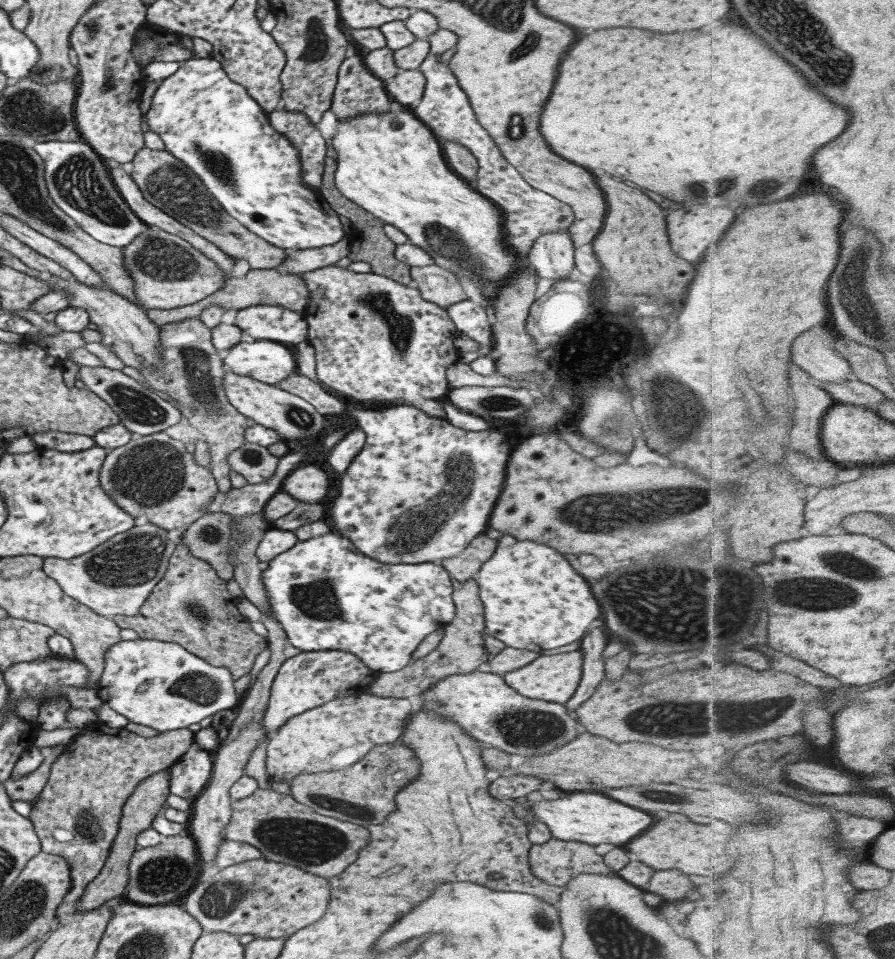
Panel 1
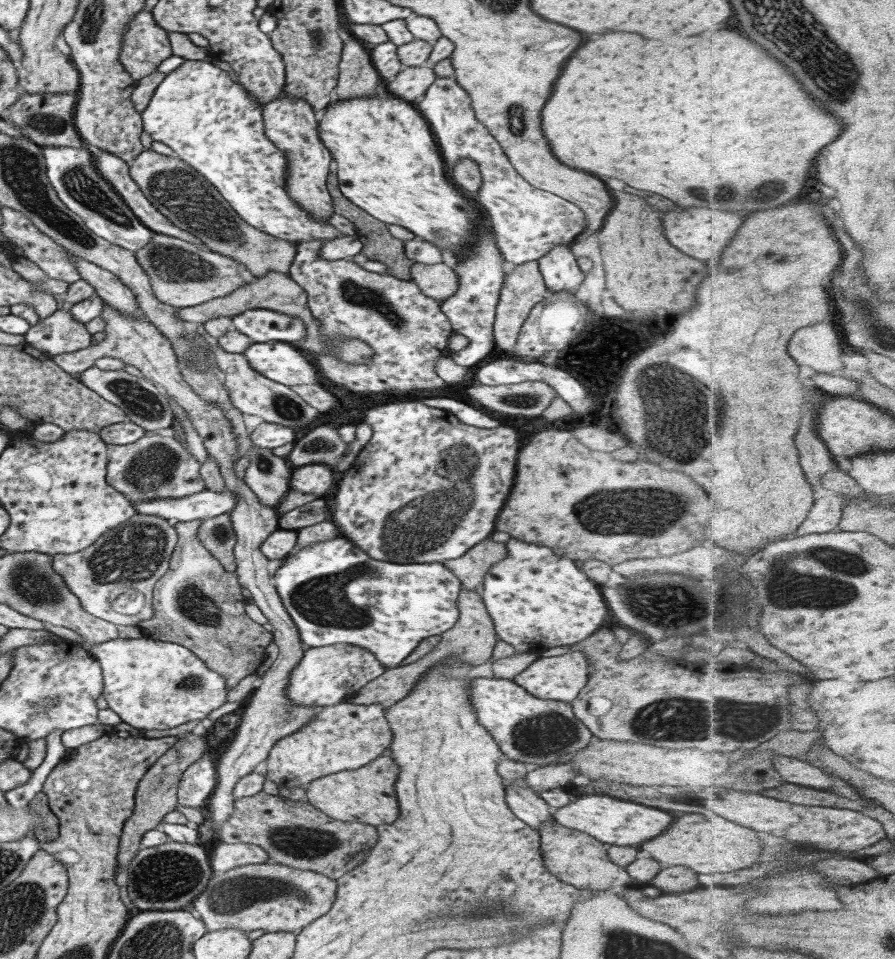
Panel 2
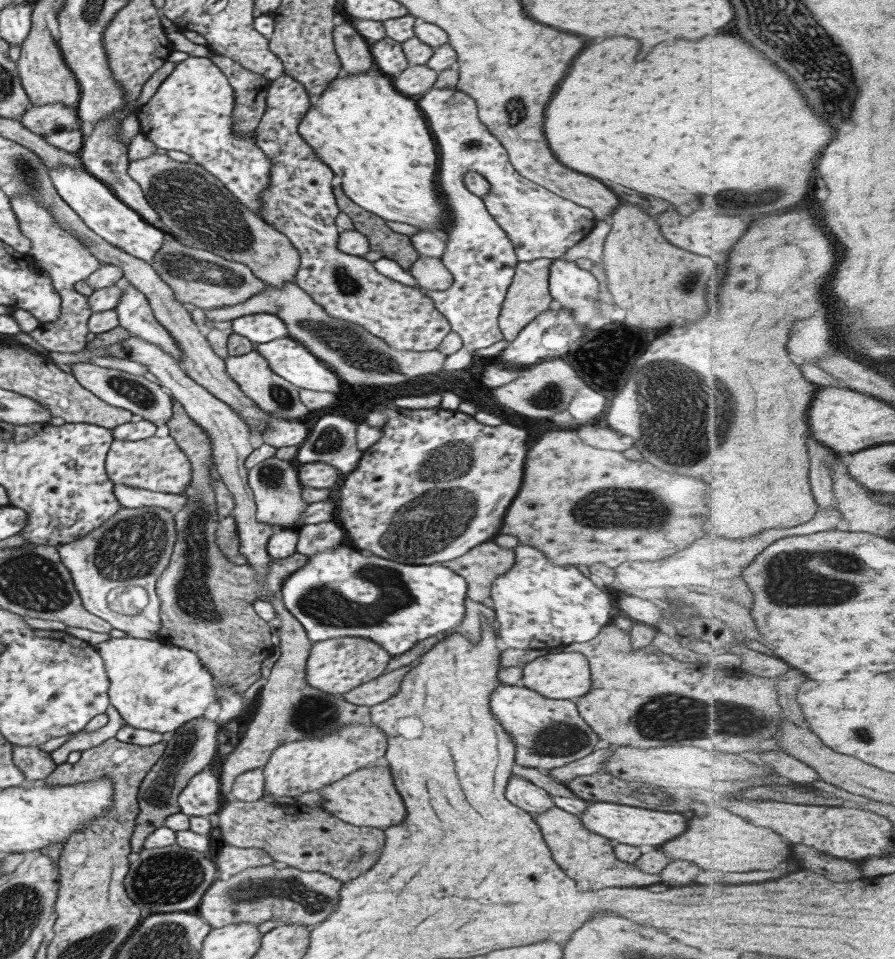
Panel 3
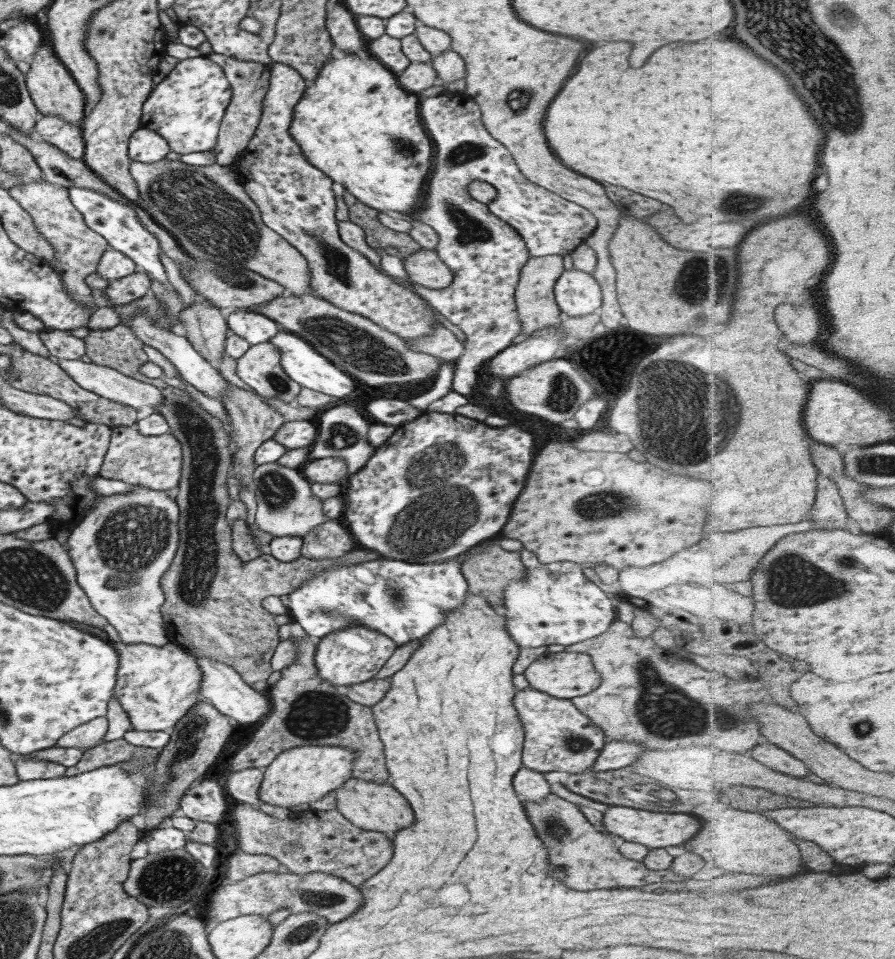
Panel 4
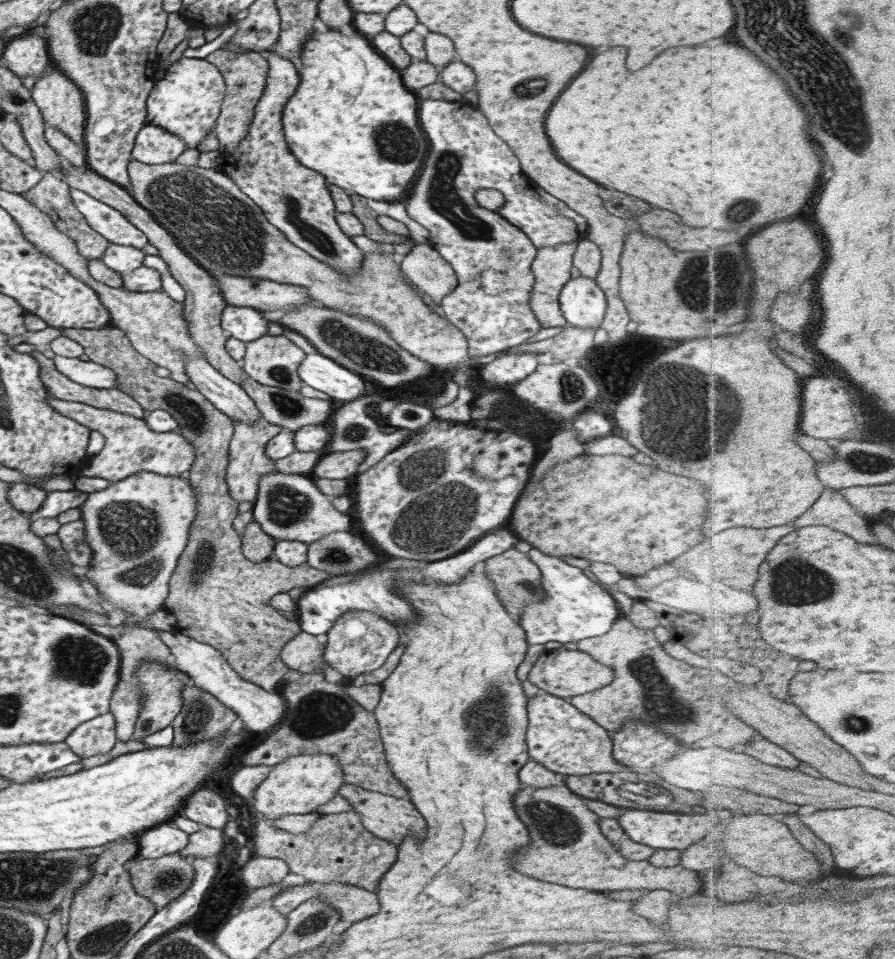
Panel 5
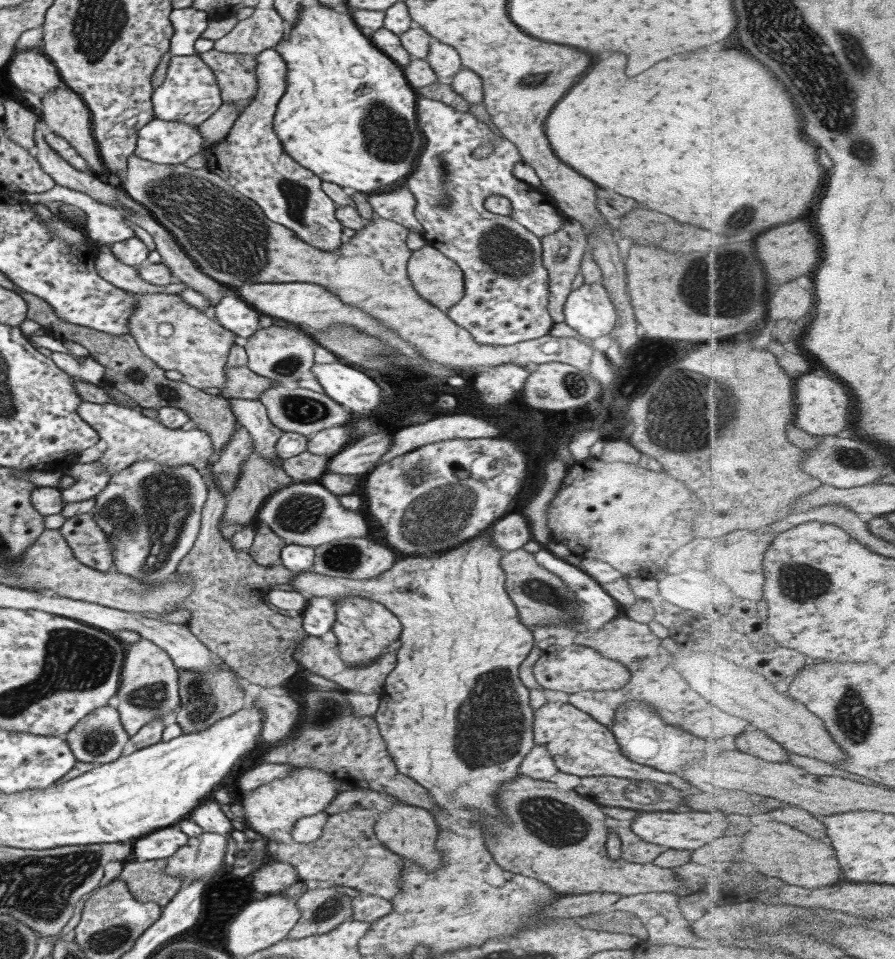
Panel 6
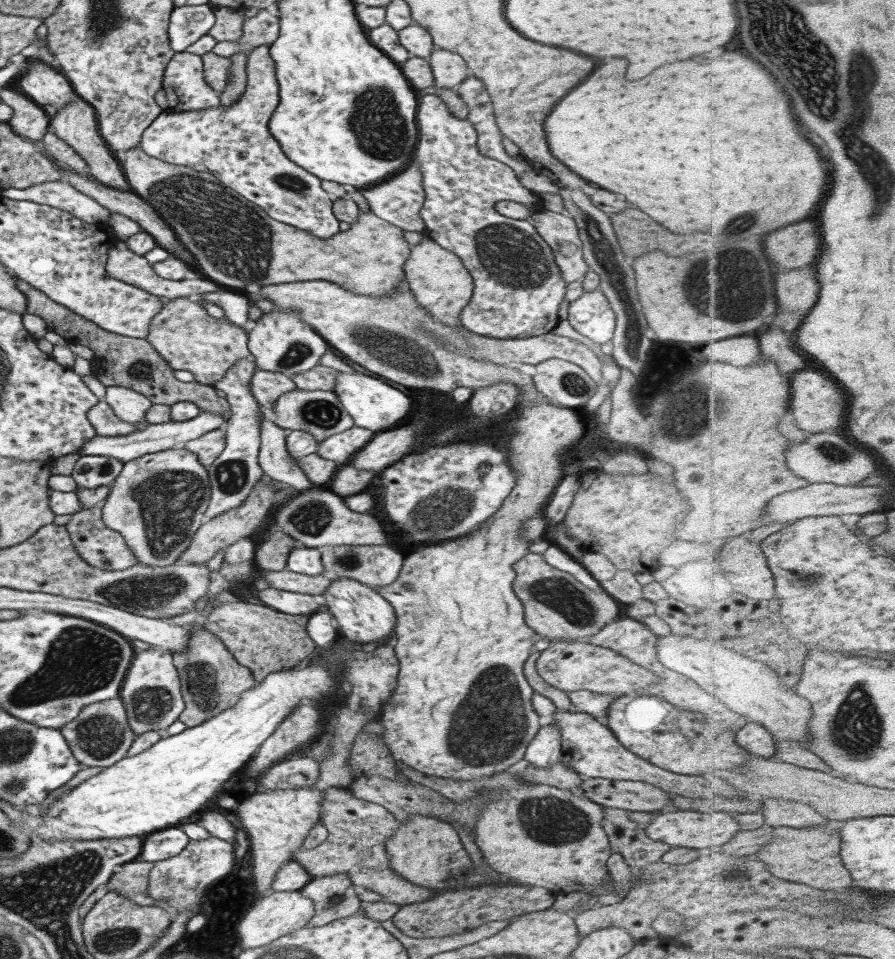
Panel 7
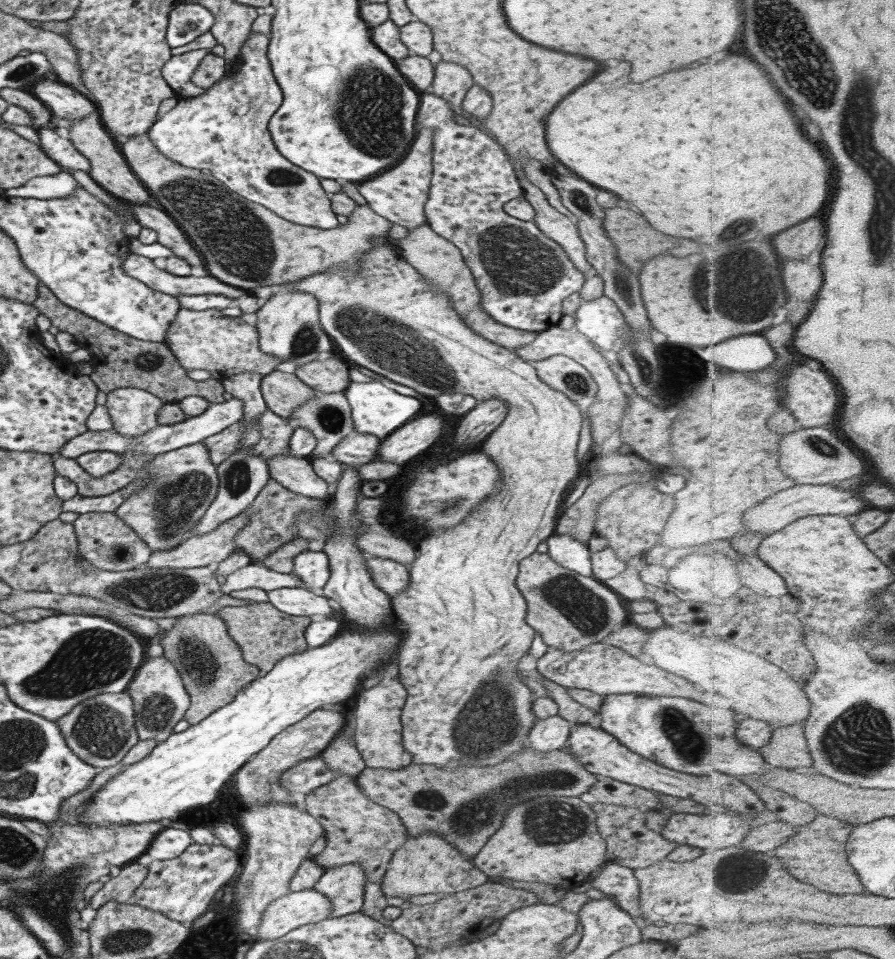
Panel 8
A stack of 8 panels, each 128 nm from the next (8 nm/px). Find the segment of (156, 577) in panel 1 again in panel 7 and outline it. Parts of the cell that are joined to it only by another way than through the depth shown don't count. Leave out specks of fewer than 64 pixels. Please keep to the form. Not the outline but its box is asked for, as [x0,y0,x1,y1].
[101,446,211,735]

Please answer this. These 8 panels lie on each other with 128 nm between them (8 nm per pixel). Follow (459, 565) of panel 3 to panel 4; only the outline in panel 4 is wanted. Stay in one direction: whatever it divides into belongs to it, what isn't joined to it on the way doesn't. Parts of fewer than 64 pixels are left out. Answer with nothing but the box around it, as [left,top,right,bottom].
[456,544,526,606]

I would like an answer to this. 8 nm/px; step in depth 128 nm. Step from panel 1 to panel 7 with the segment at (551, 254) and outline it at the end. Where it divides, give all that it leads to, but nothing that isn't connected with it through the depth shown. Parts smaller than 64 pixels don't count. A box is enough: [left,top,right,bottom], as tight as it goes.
[568,288,616,345]

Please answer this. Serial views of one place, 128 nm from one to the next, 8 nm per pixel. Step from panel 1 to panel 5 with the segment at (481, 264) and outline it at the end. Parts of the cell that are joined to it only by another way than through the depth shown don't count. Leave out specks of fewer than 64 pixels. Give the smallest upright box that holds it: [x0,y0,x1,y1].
[282,27,429,203]

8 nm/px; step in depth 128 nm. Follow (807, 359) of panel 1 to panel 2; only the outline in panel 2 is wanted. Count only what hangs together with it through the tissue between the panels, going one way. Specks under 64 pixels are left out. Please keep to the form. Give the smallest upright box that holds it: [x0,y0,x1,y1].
[792,321,842,373]

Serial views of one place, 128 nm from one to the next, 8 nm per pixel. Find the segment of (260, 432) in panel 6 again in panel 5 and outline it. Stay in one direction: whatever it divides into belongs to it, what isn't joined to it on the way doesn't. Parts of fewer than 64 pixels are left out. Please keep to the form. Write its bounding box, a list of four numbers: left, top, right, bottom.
[184,355,261,424]

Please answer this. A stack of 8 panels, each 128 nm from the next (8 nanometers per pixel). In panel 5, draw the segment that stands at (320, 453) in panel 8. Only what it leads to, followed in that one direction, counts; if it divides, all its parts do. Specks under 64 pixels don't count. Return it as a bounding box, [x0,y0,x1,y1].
[240,378,334,433]

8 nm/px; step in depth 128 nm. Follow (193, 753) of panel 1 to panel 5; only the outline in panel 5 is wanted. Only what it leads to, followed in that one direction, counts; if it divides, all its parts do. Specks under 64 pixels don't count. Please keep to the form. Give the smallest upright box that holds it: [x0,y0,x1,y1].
[181,786,229,829]

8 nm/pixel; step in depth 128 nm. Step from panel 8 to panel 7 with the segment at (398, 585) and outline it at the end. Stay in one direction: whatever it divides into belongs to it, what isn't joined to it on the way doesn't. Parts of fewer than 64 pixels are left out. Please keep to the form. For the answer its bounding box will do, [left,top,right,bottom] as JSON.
[322,544,405,587]

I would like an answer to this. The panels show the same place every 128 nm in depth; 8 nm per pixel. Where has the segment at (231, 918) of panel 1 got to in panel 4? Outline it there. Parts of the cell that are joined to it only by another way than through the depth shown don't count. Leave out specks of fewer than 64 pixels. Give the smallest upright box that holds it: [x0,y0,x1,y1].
[209,872,363,927]

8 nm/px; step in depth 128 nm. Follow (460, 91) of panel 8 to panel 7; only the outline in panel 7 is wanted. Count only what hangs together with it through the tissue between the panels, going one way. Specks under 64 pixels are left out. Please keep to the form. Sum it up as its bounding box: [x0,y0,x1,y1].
[428,47,471,90]

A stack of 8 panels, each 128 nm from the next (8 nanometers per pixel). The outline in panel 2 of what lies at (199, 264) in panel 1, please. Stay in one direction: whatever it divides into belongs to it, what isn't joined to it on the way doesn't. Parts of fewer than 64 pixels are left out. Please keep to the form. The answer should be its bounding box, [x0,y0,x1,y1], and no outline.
[135,233,246,309]

